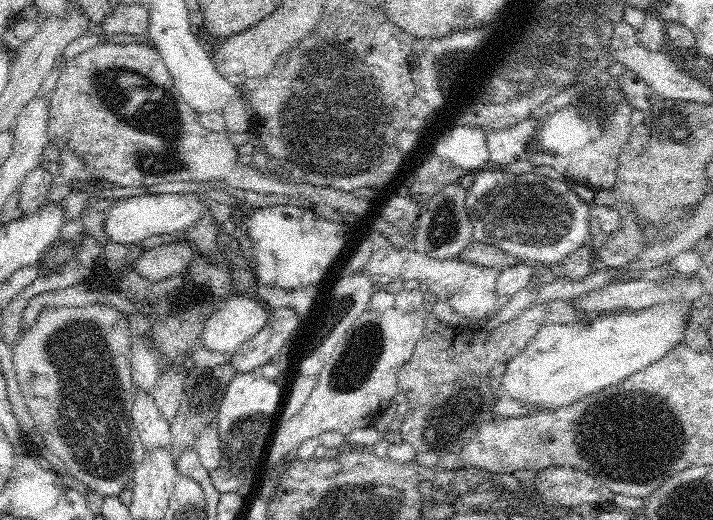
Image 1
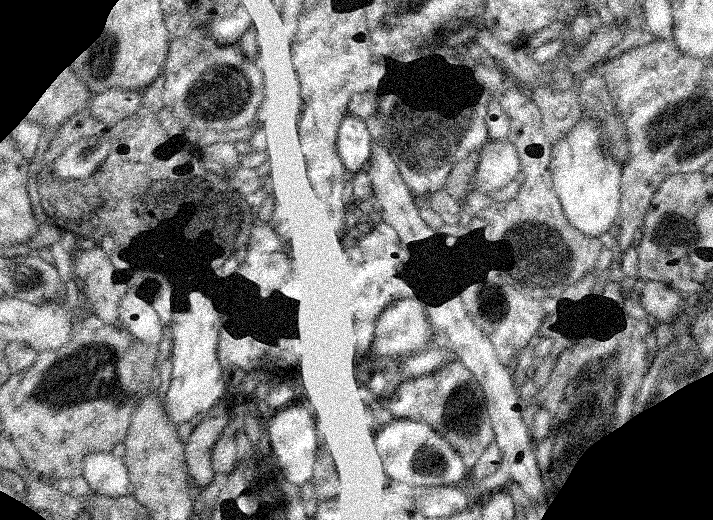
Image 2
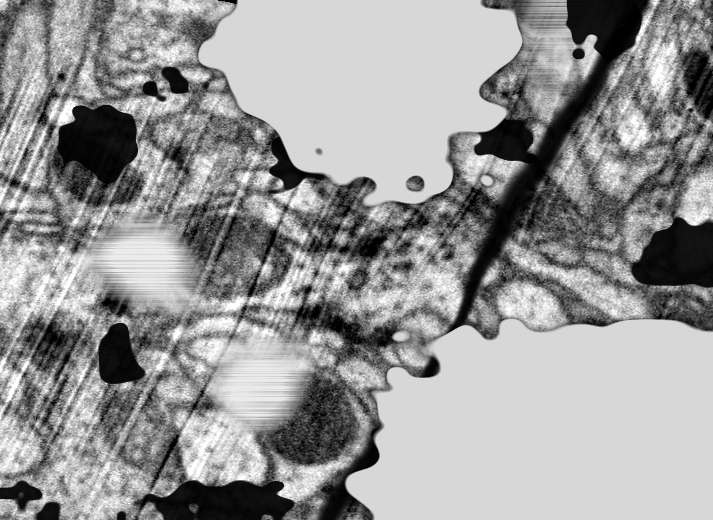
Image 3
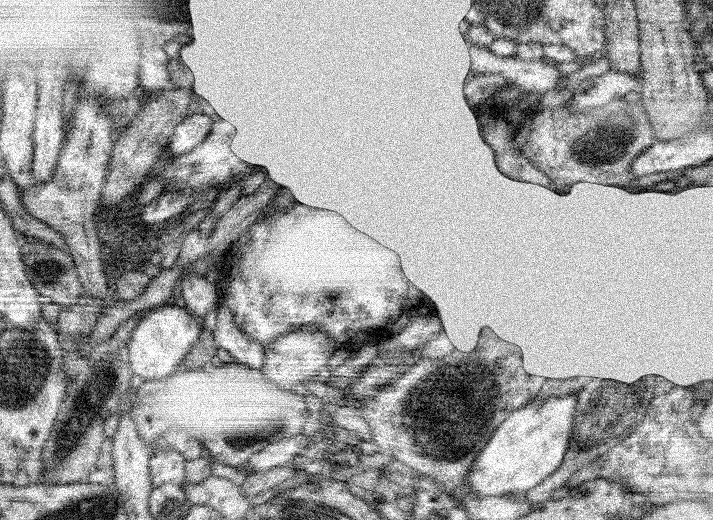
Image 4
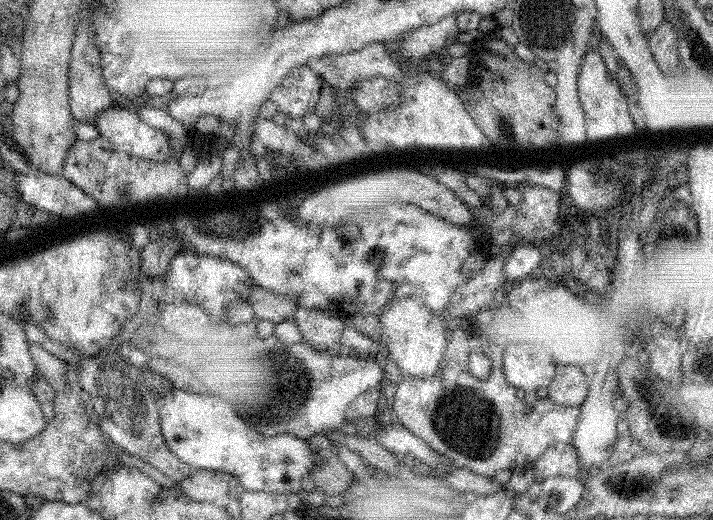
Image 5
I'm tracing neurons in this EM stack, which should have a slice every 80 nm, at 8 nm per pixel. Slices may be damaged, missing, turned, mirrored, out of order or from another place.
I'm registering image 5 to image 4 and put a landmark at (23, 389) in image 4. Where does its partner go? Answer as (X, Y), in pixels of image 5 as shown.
(709, 375)

